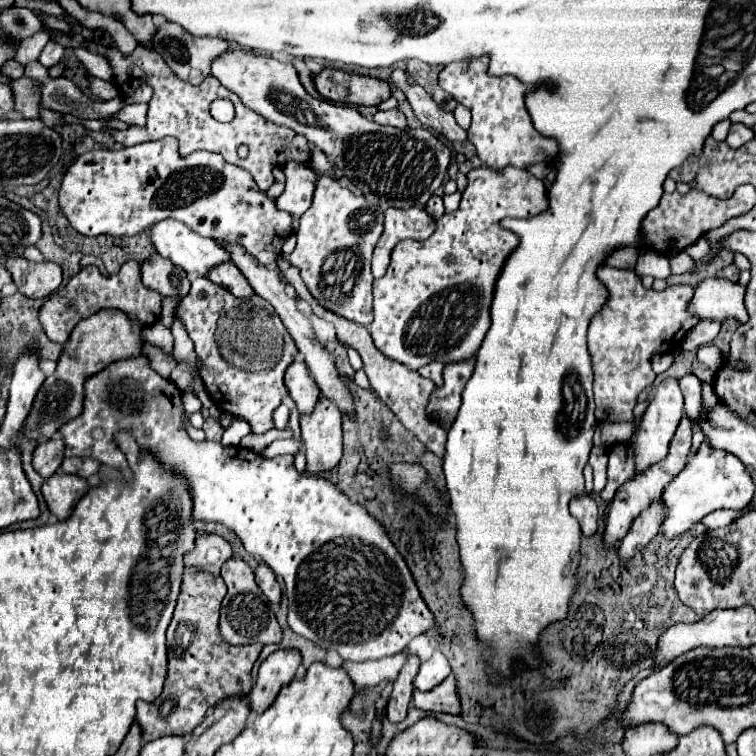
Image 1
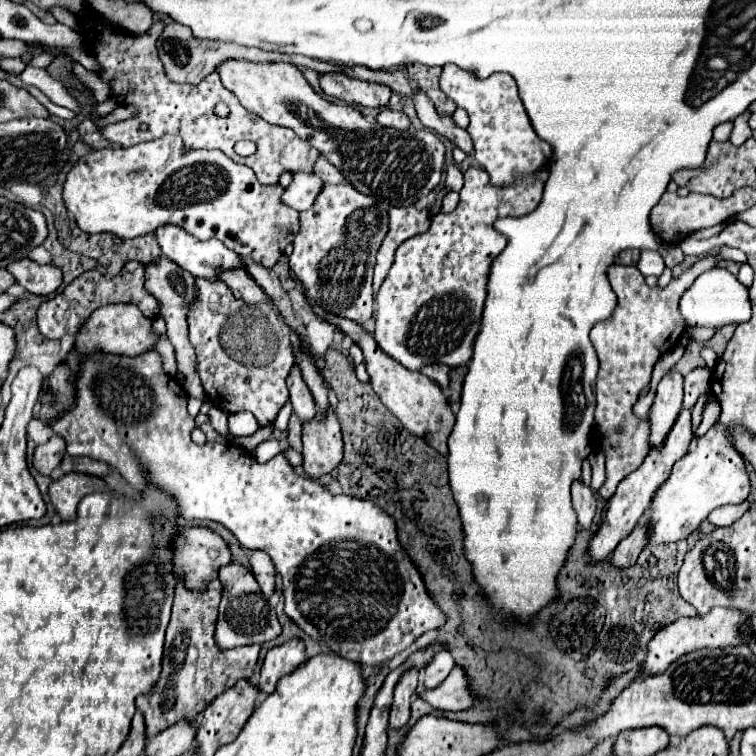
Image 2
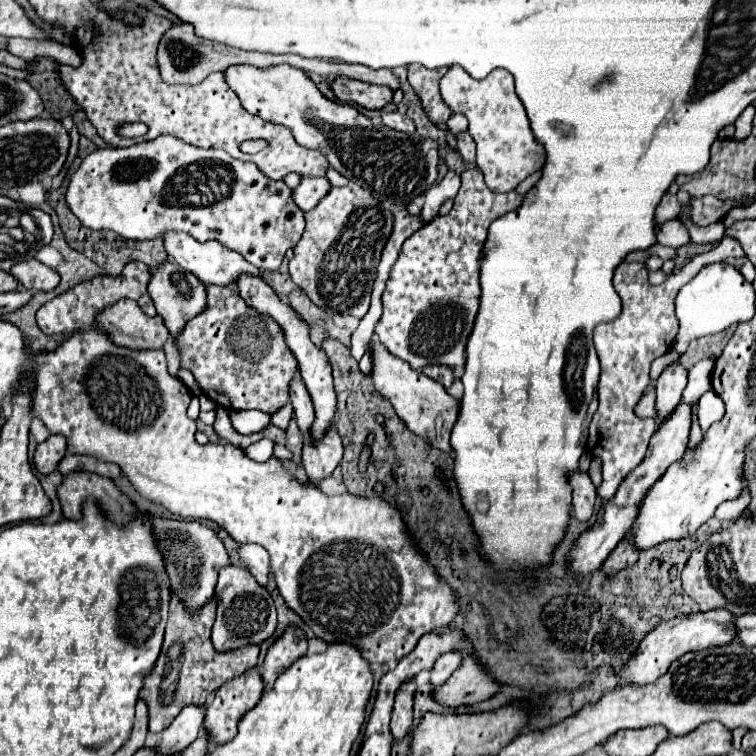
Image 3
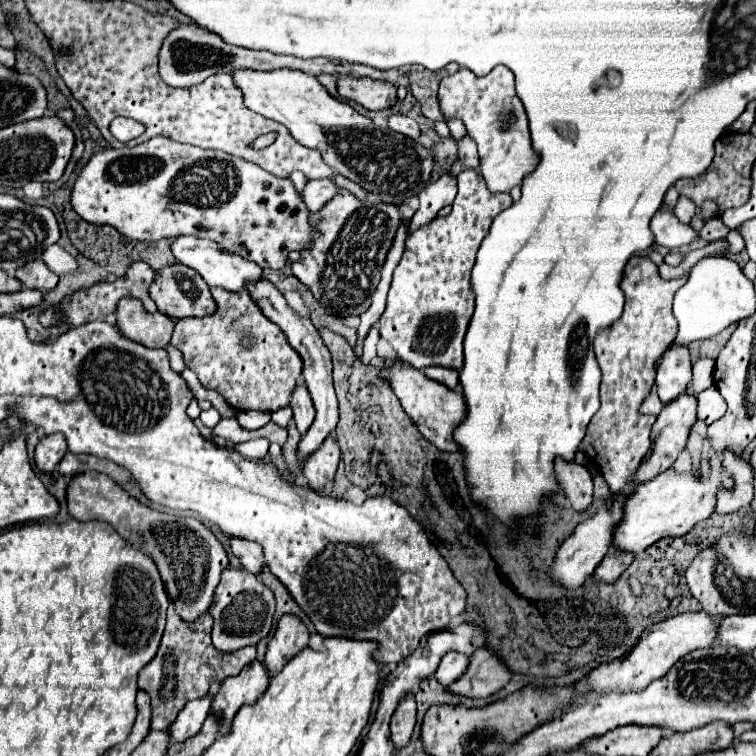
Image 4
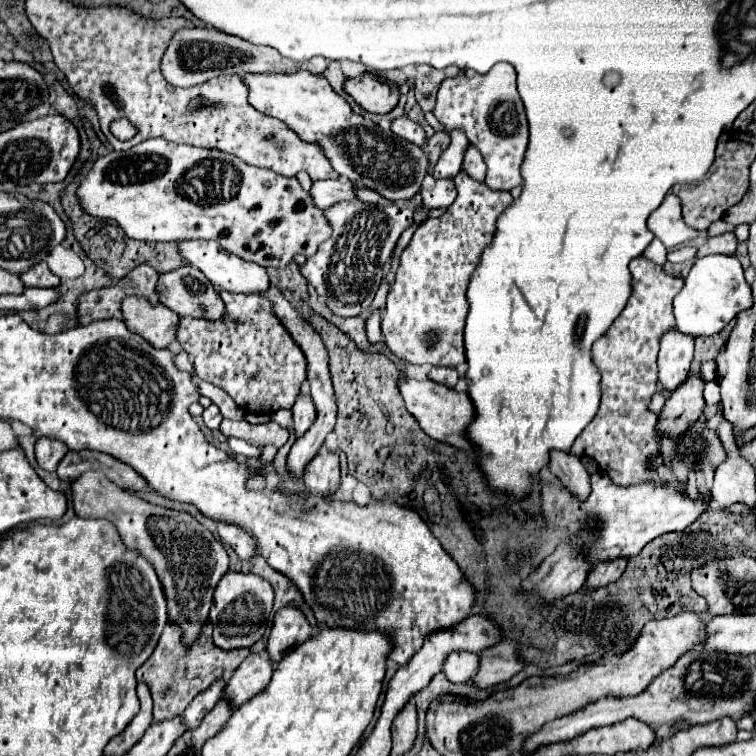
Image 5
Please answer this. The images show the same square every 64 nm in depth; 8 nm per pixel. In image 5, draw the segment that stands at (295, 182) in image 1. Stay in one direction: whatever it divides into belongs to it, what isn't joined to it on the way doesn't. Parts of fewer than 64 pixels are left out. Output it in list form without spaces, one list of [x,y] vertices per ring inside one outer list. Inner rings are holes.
[[[318,180],[310,188],[310,198],[316,208],[328,208],[336,204],[336,200],[354,200],[352,182],[348,180]]]

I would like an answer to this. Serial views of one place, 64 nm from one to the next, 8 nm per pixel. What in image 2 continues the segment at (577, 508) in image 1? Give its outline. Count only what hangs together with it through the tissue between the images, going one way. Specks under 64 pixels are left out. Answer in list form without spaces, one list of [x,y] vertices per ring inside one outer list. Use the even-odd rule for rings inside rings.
[[[582,482],[572,484],[572,508],[578,516],[578,524],[586,530],[590,528],[592,520],[594,520],[594,512],[596,512],[596,498],[592,488],[584,486]]]

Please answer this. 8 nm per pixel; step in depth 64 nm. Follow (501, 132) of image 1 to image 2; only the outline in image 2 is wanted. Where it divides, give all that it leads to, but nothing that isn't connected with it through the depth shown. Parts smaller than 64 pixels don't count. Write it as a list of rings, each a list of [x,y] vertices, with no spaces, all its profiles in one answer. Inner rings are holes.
[[[446,64],[440,76],[442,92],[456,102],[456,106],[464,108],[470,116],[468,134],[474,142],[476,160],[490,174],[492,184],[504,186],[512,184],[520,176],[528,176],[536,172],[550,160],[552,146],[540,140],[522,108],[522,100],[518,96],[516,80],[510,74],[492,74],[480,80],[474,72],[464,70],[454,64]]]

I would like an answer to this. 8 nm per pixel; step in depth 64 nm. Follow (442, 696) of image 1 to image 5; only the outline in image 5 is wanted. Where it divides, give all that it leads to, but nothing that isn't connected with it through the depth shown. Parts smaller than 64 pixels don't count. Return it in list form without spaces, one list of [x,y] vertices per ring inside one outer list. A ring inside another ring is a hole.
[[[498,642],[480,652],[480,668],[476,676],[468,680],[468,684],[478,690],[486,690],[490,686],[508,682],[522,668],[524,662],[516,660],[516,646],[512,642]]]

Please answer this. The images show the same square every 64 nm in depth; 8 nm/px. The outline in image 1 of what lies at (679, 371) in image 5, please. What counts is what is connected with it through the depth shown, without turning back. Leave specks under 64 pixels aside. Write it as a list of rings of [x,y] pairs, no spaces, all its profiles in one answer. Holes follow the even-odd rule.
[[[664,378],[658,384],[654,396],[650,398],[646,412],[642,414],[642,418],[638,422],[636,438],[632,440],[632,444],[634,444],[634,476],[646,472],[652,464],[666,458],[668,444],[670,444],[682,416],[684,416],[684,410],[682,410],[682,396],[680,396],[680,388],[678,388],[678,380],[676,378]]]

